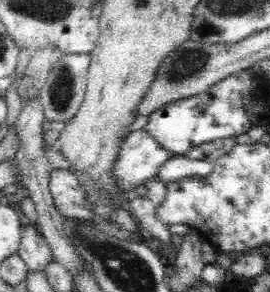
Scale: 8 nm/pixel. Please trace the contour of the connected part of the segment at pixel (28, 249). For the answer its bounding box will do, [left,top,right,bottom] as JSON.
[16,224,54,275]

